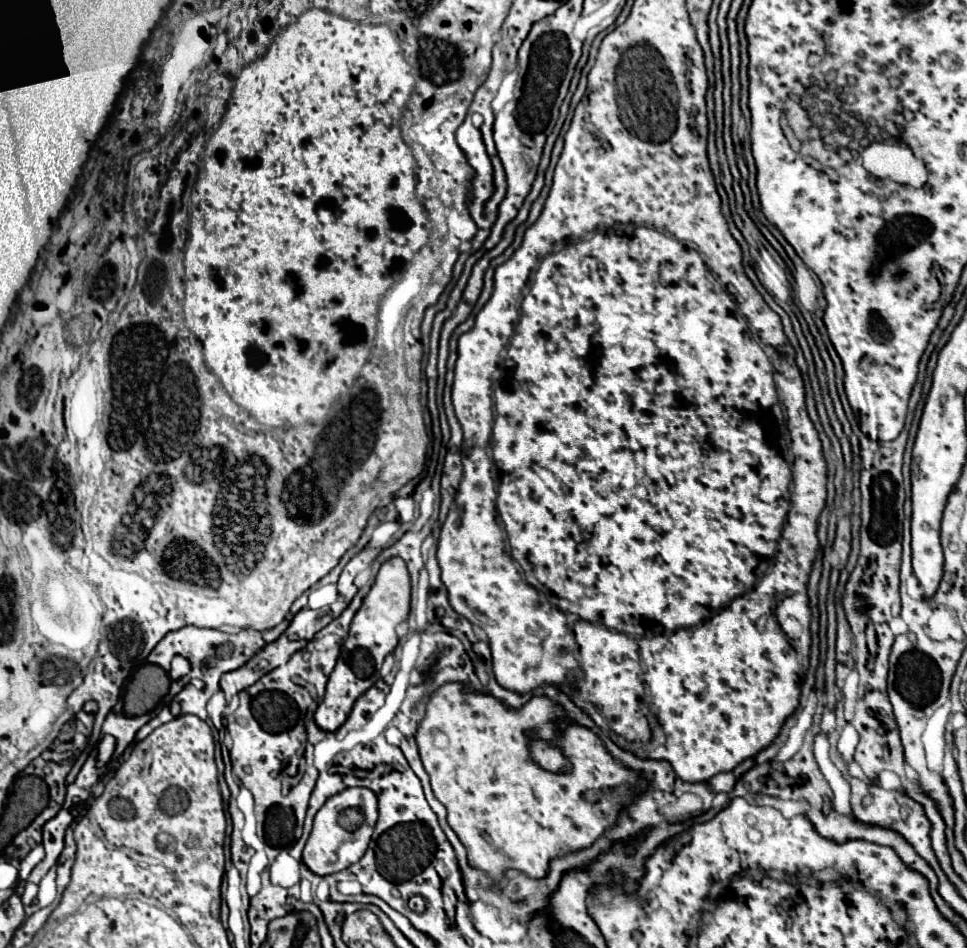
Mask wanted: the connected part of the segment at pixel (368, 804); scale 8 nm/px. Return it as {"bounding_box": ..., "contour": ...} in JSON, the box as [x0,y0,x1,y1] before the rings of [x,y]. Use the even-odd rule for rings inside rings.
{"bounding_box":[303,788,377,876],"contour":[[[345,788],[331,796],[315,814],[311,836],[303,850],[303,862],[319,876],[335,874],[355,864],[367,850],[377,822],[377,796],[369,788]]]}

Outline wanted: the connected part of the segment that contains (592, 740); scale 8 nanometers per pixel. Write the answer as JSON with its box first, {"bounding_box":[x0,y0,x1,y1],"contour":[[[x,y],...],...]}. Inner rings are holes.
{"bounding_box":[415,682,643,886],"contour":[[[451,682],[441,686],[431,696],[427,714],[415,736],[423,766],[431,778],[433,792],[437,800],[447,808],[449,826],[467,846],[471,866],[485,870],[497,886],[501,884],[503,870],[507,868],[521,870],[531,878],[543,878],[549,870],[551,858],[561,856],[567,850],[581,850],[591,846],[607,828],[617,822],[619,810],[631,804],[631,800],[635,800],[635,796],[643,790],[643,780],[639,774],[613,760],[601,744],[599,736],[577,724],[571,724],[561,734],[561,740],[557,740],[565,756],[571,760],[573,770],[567,774],[541,772],[525,754],[527,744],[521,730],[525,730],[523,724],[531,720],[527,720],[529,716],[523,716],[519,710],[519,722],[513,722],[513,714],[515,710],[509,710],[493,696],[465,694],[461,684]]]}

